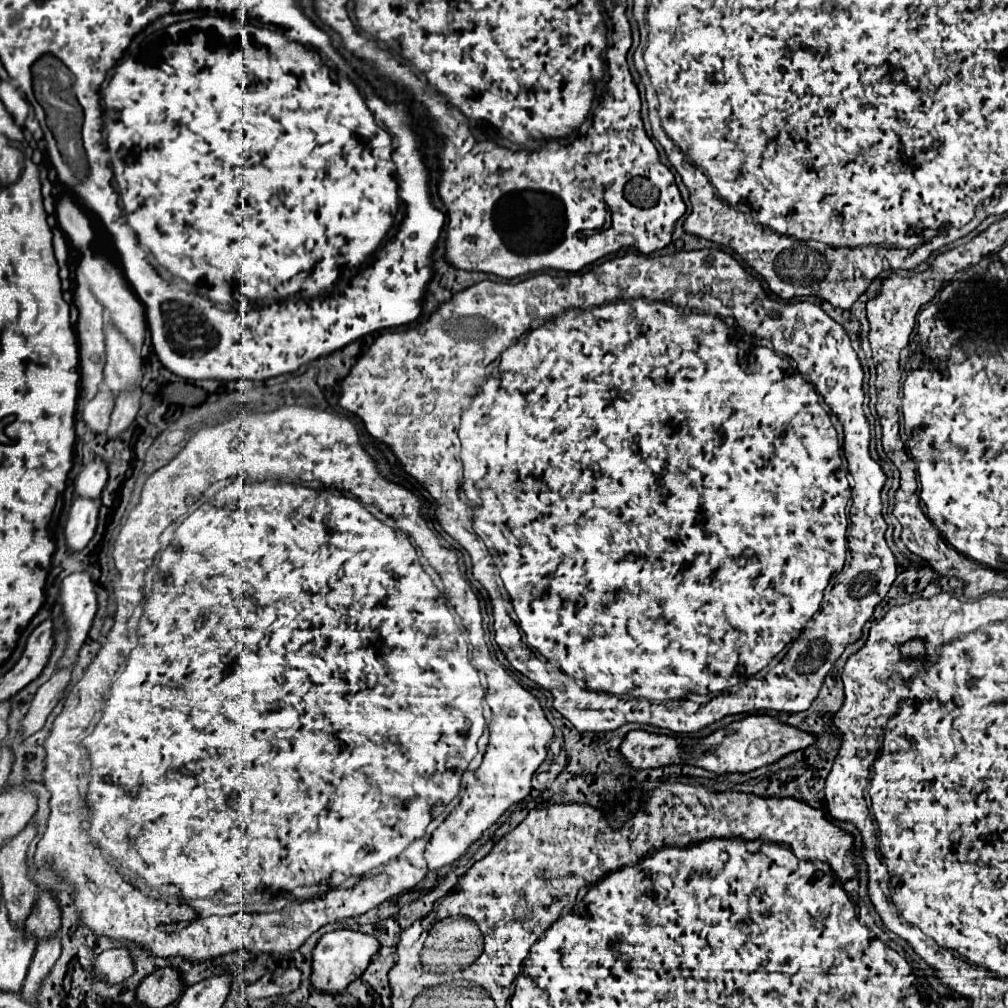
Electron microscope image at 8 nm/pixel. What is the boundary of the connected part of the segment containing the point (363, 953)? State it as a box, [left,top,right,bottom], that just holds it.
[311,930,379,994]

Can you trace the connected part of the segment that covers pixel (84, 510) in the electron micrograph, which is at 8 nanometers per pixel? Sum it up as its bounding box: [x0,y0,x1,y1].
[65,498,99,554]

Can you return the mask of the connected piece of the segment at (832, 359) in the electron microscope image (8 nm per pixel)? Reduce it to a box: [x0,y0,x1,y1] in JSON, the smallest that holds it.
[339,248,897,732]

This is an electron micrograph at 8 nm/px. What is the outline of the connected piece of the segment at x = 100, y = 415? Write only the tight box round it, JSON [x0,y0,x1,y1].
[83,386,115,436]

